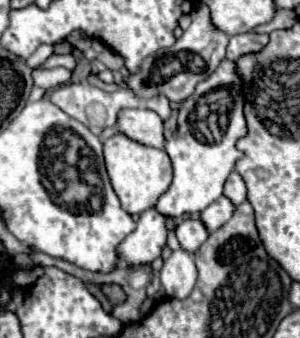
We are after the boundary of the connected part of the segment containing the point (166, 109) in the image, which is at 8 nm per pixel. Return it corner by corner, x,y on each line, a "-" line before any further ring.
155,95
151,99
145,101
147,109
153,109
155,113
159,113
161,119
167,119
171,115
171,107
169,107
169,99
165,95

